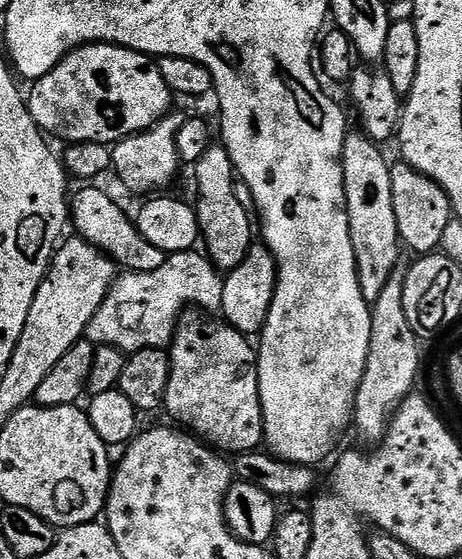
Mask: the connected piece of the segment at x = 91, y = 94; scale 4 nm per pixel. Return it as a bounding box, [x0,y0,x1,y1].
[26,43,174,145]

